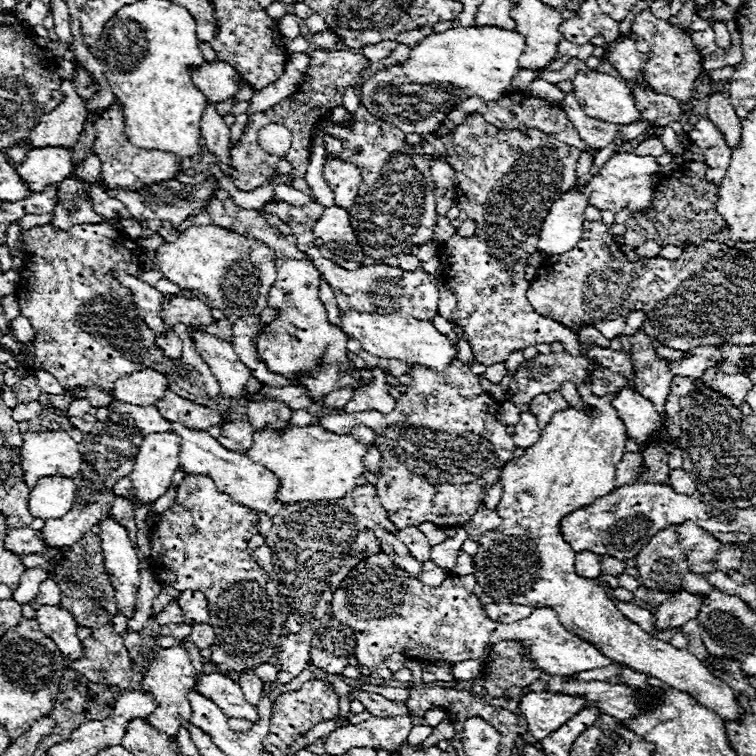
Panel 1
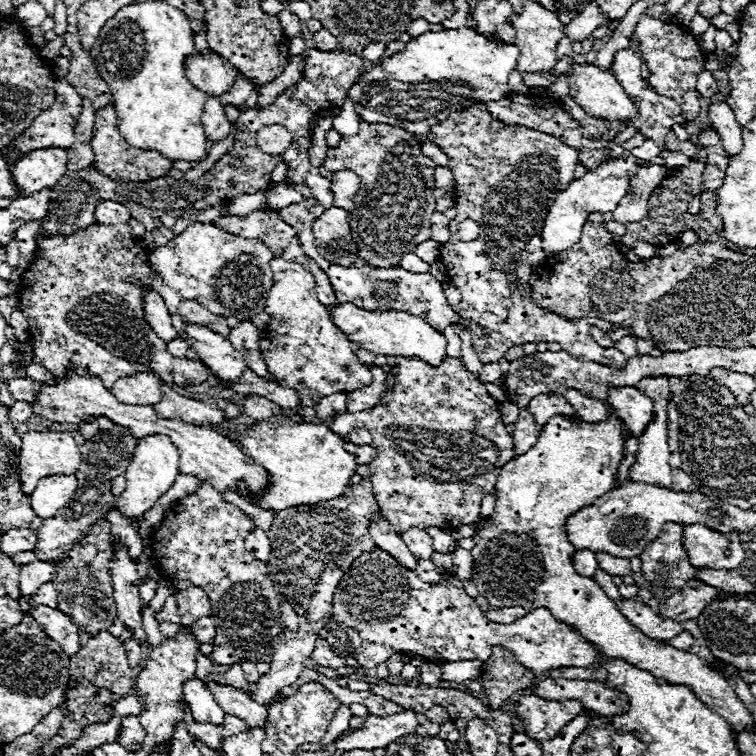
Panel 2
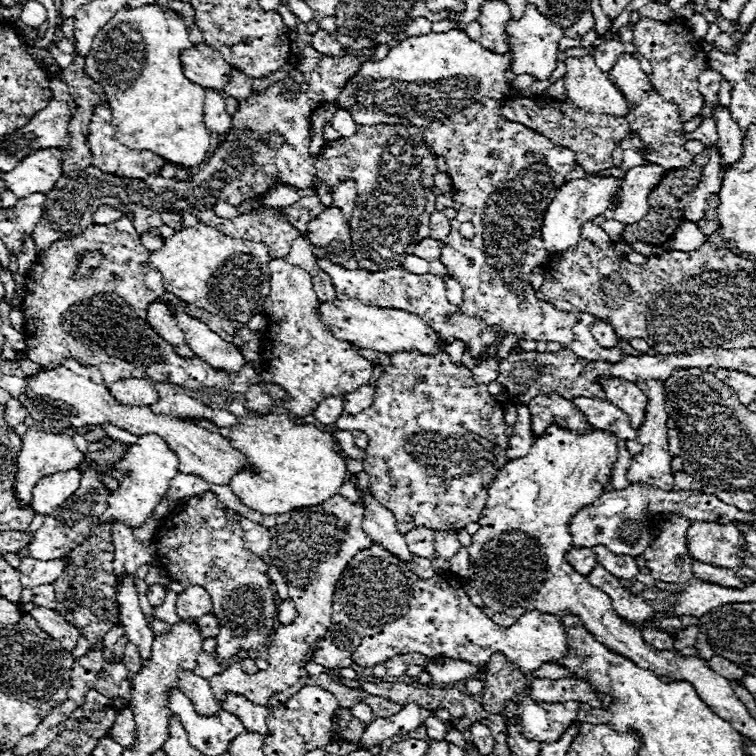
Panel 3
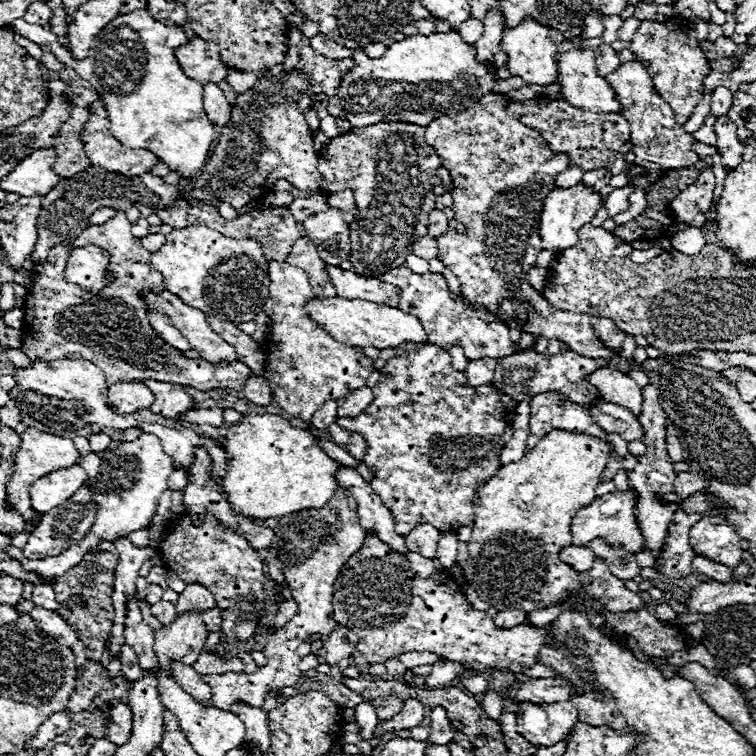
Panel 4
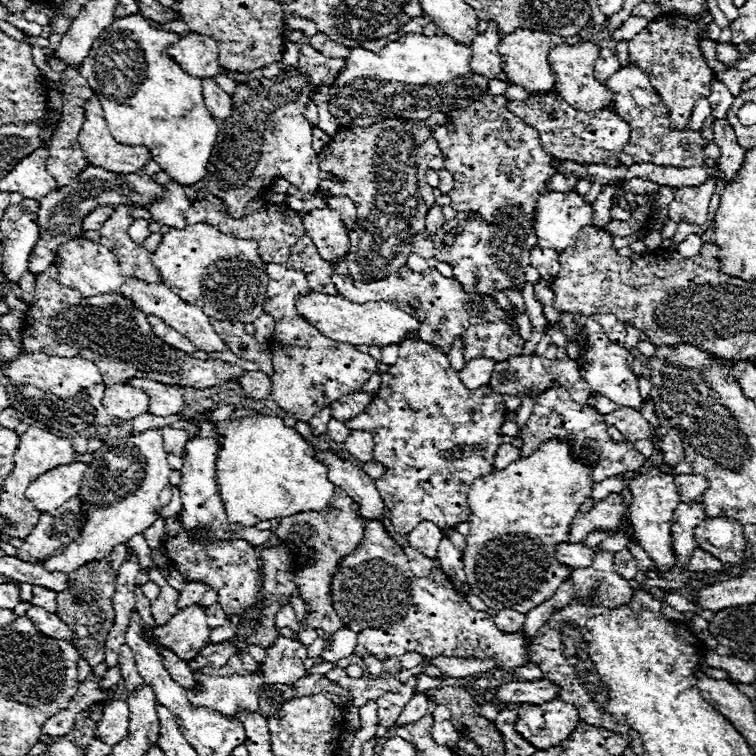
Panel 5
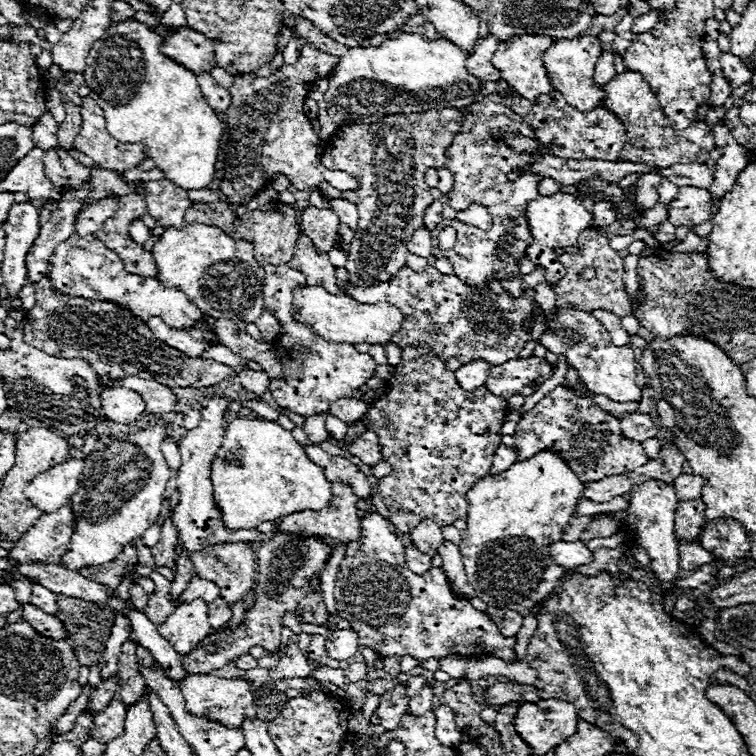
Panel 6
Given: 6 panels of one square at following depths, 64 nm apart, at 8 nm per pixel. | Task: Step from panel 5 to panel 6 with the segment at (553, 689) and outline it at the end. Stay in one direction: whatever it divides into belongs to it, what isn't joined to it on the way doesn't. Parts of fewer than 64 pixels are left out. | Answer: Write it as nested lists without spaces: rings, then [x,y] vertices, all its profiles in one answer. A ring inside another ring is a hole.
[[[494,684],[486,690],[486,704],[488,706],[502,706],[502,704],[510,704],[510,702],[538,702],[542,700],[536,686],[522,686],[522,684]]]

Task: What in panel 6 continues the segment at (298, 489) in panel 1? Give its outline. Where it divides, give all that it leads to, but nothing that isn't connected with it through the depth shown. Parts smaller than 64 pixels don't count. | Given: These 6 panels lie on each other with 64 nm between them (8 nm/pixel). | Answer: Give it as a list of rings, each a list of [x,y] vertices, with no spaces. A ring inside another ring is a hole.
[[[260,416],[234,418],[226,426],[226,436],[212,462],[212,484],[214,500],[222,510],[228,528],[256,528],[262,522],[272,522],[276,518],[302,512],[302,510],[322,510],[332,498],[332,484],[324,476],[324,468],[314,464],[300,442],[294,440],[290,430],[284,430],[278,422],[264,420]]]

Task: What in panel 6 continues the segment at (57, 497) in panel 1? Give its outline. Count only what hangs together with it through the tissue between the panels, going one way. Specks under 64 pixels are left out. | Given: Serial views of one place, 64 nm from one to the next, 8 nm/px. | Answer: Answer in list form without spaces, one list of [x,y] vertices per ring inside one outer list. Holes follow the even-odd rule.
[[[70,458],[50,470],[38,474],[24,490],[28,500],[36,504],[42,512],[54,512],[64,506],[70,496],[78,490],[80,474],[84,470],[84,460]]]

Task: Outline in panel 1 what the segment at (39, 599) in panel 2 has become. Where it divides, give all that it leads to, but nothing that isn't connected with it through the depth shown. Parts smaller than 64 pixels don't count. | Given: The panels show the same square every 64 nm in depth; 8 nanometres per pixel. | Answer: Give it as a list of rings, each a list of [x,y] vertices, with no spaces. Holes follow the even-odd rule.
[[[46,578],[40,584],[40,592],[38,592],[34,602],[40,604],[40,606],[44,606],[44,604],[60,604],[60,588],[58,588],[58,584],[52,578]]]

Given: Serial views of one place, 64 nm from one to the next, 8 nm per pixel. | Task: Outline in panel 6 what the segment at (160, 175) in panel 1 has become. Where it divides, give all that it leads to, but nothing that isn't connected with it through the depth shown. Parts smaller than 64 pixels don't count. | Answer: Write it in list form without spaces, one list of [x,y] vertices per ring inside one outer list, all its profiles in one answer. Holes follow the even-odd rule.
[[[92,98],[82,100],[82,128],[76,136],[76,148],[100,168],[116,172],[136,168],[148,158],[142,144],[122,144],[108,134],[102,108]]]

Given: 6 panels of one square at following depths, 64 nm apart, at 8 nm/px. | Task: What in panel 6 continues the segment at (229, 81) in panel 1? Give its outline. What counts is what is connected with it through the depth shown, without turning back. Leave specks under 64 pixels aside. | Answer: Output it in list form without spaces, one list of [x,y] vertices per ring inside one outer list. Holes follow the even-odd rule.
[[[182,26],[178,32],[166,36],[166,42],[162,44],[160,52],[166,56],[172,56],[178,64],[184,64],[190,72],[202,74],[216,68],[216,52],[214,42],[206,38],[200,32],[192,32],[186,26]]]

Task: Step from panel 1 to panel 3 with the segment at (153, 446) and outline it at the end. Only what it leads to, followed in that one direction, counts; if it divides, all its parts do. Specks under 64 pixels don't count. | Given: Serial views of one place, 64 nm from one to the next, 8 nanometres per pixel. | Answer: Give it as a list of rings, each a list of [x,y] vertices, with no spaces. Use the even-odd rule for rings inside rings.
[[[144,434],[138,438],[136,444],[130,446],[124,460],[116,464],[116,470],[110,474],[120,480],[120,488],[110,494],[108,508],[100,516],[100,522],[120,520],[132,528],[144,524],[148,514],[160,504],[162,496],[166,494],[170,480],[178,474],[178,456],[168,448],[166,440],[158,434]]]

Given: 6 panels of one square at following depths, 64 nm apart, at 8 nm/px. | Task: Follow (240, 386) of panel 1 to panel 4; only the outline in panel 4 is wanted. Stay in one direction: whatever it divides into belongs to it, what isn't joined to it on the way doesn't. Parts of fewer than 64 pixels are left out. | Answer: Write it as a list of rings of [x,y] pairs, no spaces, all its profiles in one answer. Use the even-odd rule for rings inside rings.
[[[164,290],[160,296],[146,294],[146,300],[148,310],[160,308],[160,312],[164,312],[172,320],[172,324],[176,324],[176,328],[180,328],[180,332],[188,338],[190,346],[198,350],[200,356],[204,356],[204,360],[212,360],[212,364],[234,364],[240,360],[234,346],[224,342],[216,332],[212,332],[202,310],[184,304],[168,290]]]

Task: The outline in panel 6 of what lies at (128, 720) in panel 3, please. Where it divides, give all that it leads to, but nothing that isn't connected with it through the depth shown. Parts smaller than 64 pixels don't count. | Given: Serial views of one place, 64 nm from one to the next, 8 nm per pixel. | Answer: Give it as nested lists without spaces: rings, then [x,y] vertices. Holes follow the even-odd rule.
[[[112,700],[102,712],[96,714],[90,738],[108,744],[110,740],[124,734],[124,720],[126,720],[124,704],[120,700]]]

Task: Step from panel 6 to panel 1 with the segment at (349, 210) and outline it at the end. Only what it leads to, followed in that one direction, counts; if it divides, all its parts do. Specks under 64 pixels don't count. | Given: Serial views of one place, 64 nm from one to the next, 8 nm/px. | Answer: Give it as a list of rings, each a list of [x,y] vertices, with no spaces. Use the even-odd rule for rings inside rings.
[[[328,156],[322,172],[324,172],[324,180],[328,182],[328,186],[336,196],[336,204],[340,204],[340,208],[350,208],[354,204],[358,186],[362,182],[360,170],[350,162]]]

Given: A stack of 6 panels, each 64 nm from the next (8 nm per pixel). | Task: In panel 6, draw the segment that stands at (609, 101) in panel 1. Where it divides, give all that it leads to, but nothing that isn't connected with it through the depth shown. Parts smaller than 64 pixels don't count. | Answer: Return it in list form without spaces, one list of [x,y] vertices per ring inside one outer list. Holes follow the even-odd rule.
[[[578,36],[578,38],[560,38],[552,48],[548,48],[548,52],[544,52],[544,66],[548,68],[548,76],[552,80],[554,90],[558,90],[564,100],[568,100],[568,104],[572,104],[574,108],[580,108],[584,112],[598,108],[604,100],[604,90],[600,86],[596,86],[594,82],[594,64],[600,58],[602,48],[600,48],[600,40],[594,36]]]

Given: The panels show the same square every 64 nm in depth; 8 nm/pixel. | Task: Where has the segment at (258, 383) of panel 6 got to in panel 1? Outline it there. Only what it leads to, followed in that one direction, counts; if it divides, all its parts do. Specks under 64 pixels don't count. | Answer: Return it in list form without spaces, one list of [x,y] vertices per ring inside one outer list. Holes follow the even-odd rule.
[[[268,400],[264,404],[250,402],[246,406],[246,416],[248,416],[254,430],[262,430],[262,428],[268,426],[268,428],[278,432],[278,430],[284,430],[290,424],[292,410],[278,400]]]

